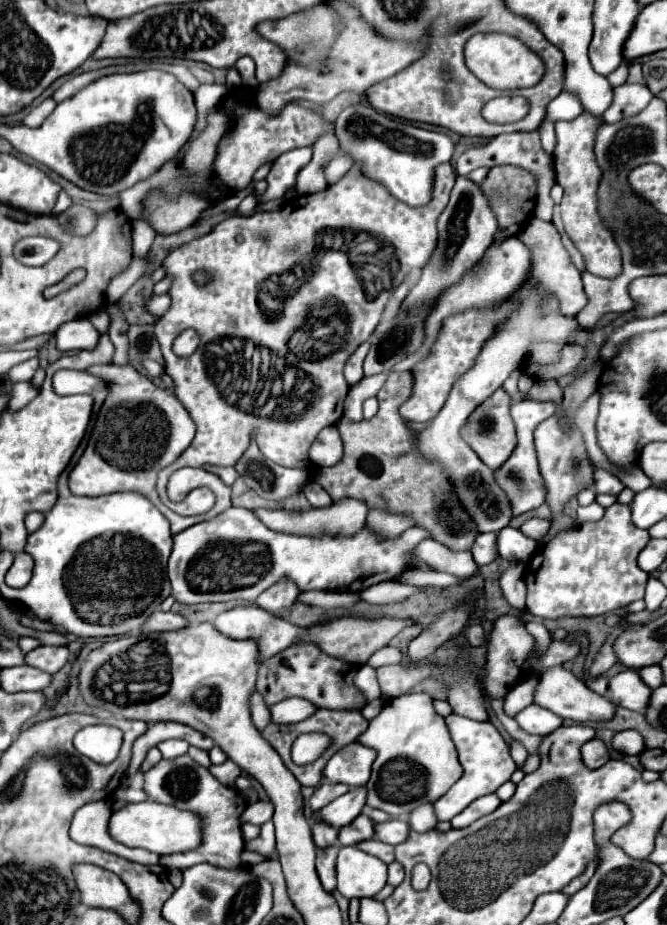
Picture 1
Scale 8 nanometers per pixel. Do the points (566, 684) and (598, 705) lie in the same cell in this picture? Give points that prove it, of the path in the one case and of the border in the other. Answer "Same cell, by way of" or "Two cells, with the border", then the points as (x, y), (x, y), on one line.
Same cell, by way of (582, 694)

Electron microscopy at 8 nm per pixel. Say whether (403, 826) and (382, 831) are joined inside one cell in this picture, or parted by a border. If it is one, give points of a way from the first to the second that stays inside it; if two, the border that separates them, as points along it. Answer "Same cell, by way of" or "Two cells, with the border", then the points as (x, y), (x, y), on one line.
Same cell, by way of (392, 827)

